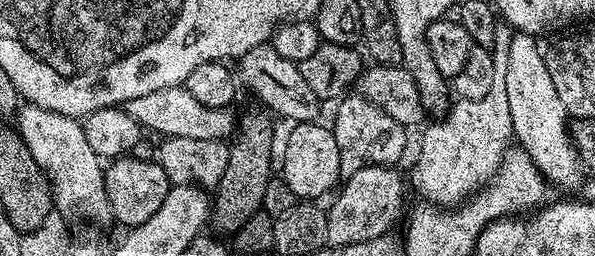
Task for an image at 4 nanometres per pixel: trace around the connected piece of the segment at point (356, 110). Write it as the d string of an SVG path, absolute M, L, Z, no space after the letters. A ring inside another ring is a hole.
M347 94L337 101L338 109L334 112L332 131L336 138L336 147L340 149L340 166L343 177L348 177L356 170L373 164L397 165L398 159L406 152L407 125L388 118L380 106L368 102L361 94Z

